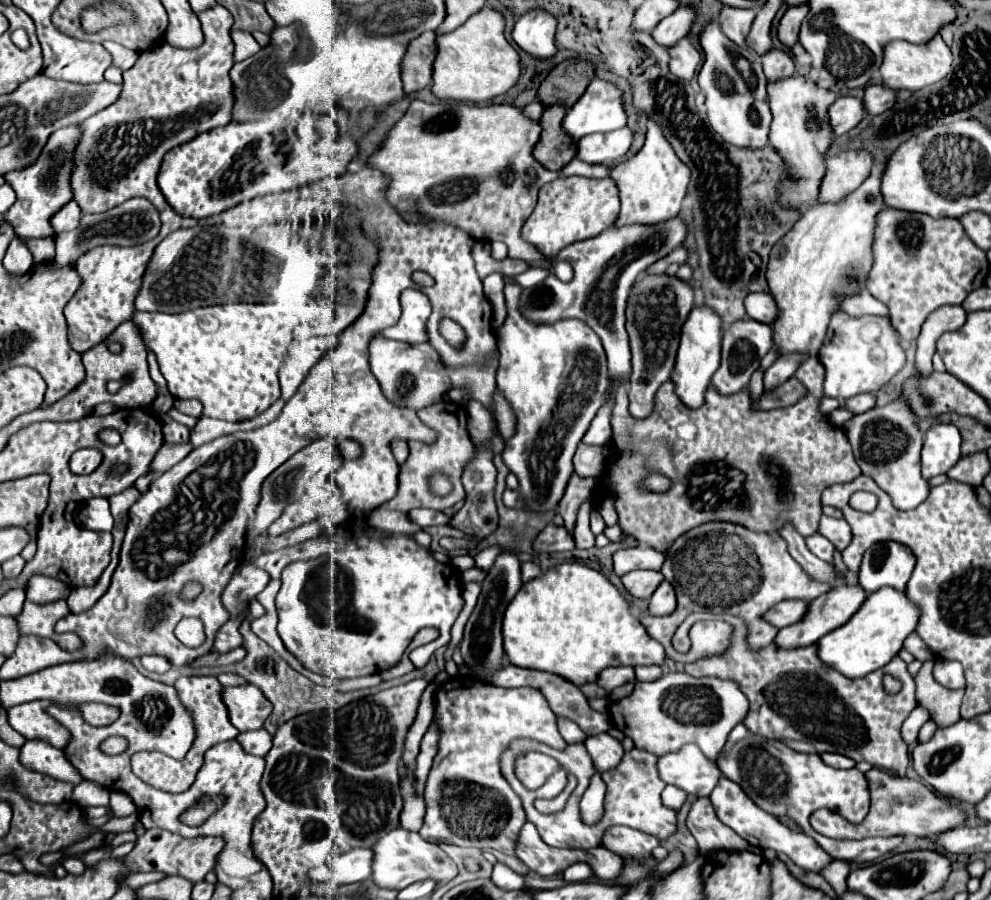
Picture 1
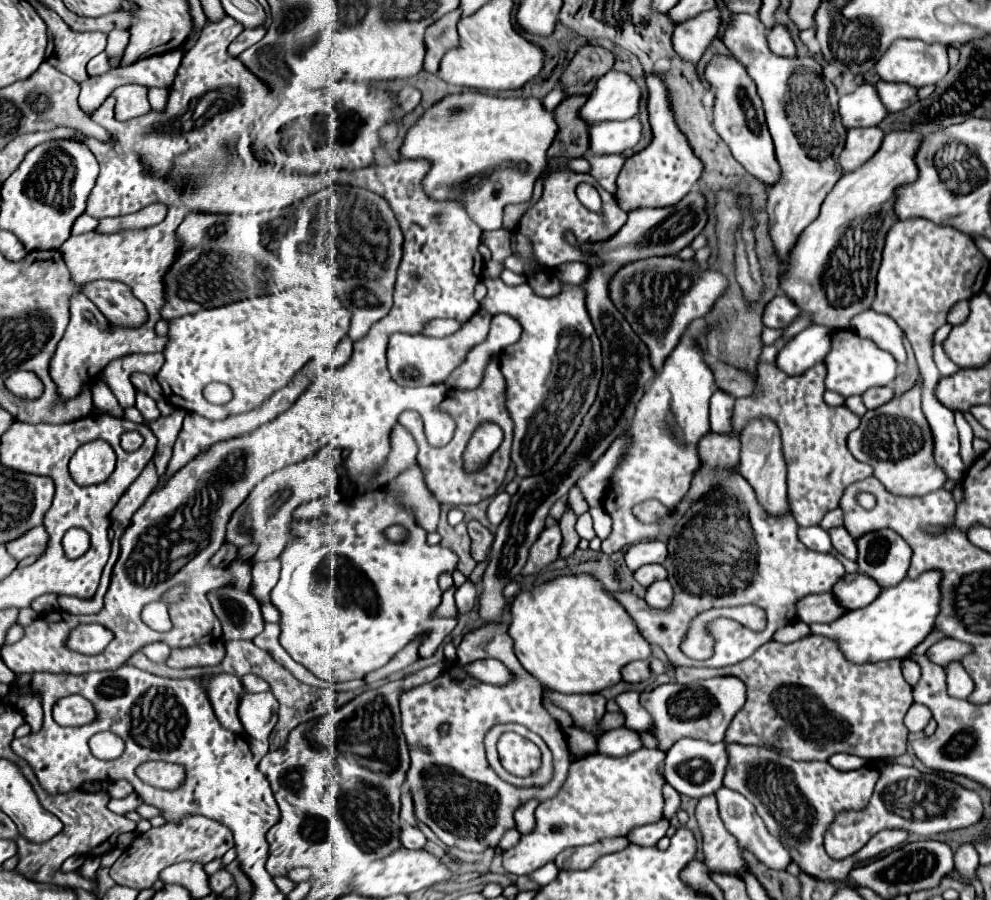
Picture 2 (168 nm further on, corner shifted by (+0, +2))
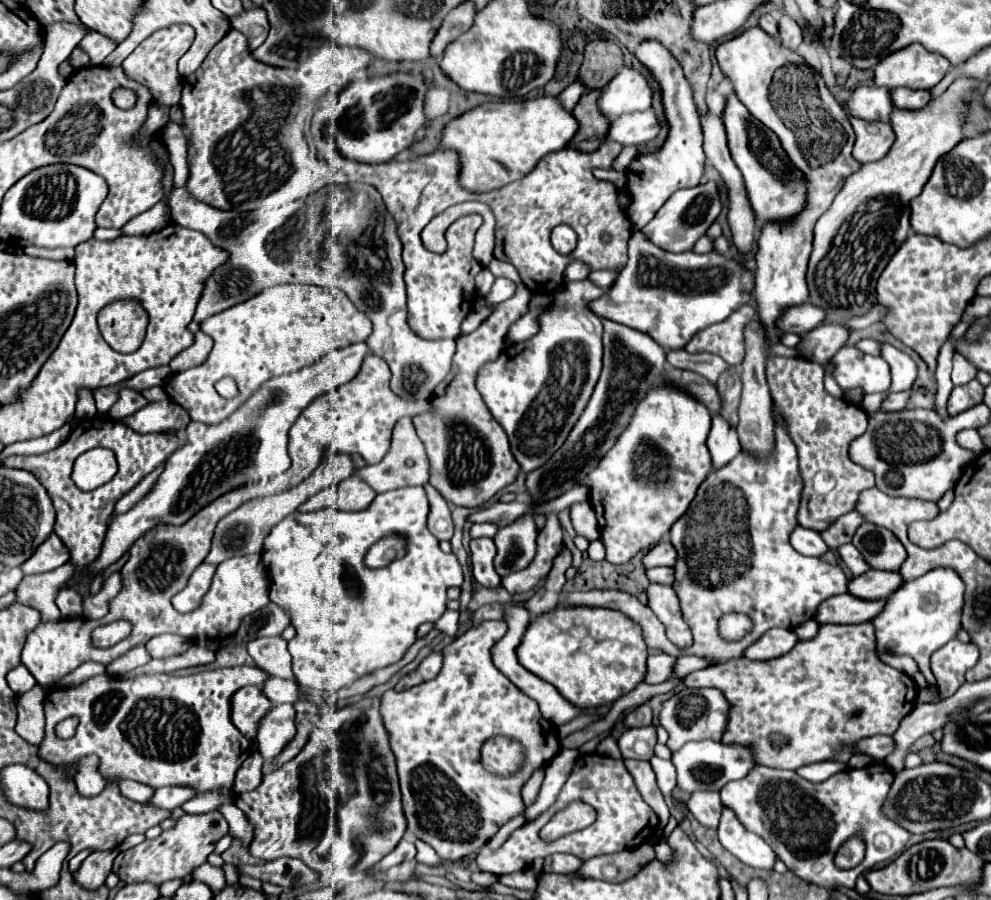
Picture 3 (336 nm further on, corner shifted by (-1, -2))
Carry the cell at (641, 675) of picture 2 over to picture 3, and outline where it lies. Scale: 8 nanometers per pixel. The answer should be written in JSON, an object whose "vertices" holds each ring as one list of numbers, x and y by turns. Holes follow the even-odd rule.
{"vertices":[[657,654,647,658,647,674,645,674,645,684,659,684,669,678,673,672,673,662,675,658,669,654]]}

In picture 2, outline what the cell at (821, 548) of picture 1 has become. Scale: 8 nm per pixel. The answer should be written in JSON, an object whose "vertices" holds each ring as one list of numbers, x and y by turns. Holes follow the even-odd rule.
{"vertices":[[810,526,810,528,798,528,798,538,800,542,814,550,814,552,830,552,832,544,830,544,830,536,826,530,822,530,820,526]]}

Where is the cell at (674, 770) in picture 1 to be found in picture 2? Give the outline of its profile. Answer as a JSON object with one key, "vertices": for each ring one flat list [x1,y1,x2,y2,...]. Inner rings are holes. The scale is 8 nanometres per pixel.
{"vertices":[[682,738,666,752,666,782,684,796,702,798,702,796,714,794,718,788,722,788,722,778,724,778,726,766,728,766,728,752,726,752,724,742,710,744,704,740],[704,754,708,754,708,758,704,758],[696,764,698,764,698,768,694,768]]}

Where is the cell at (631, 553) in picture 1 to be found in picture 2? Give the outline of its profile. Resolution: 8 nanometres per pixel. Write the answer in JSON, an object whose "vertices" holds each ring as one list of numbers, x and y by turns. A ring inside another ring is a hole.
{"vertices":[[650,540,650,542,638,542,626,552,626,564,634,572,644,564,662,564,666,560,666,544,662,540]]}

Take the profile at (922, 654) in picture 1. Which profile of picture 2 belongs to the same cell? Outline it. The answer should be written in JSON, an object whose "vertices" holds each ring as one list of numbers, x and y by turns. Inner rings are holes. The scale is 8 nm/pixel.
{"vertices":[[946,638,942,642,936,642,932,648,928,648,926,656,930,660,934,660,934,664,946,668,948,664,952,662,960,662,966,654,972,652,972,646,970,644,964,644,960,640,952,640,952,638]]}

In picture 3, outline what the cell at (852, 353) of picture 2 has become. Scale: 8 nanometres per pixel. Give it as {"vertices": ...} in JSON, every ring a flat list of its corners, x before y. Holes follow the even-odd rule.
{"vertices":[[843,346,833,358,833,378,843,390,861,388,865,394,891,388,889,364,881,356,863,354,855,346]]}

